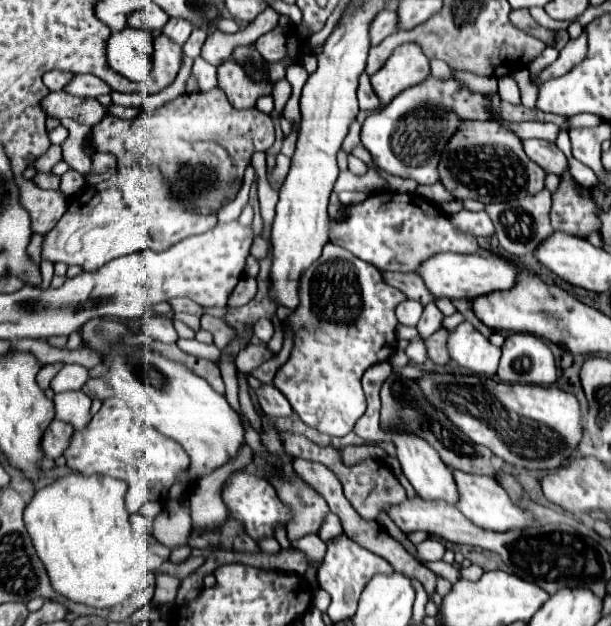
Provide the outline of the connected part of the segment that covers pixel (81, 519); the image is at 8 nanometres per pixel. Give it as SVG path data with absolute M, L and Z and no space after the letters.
M69 473L45 485L33 495L31 503L25 507L23 519L33 539L33 545L39 553L39 559L43 561L51 585L57 593L85 605L113 607L145 587L145 575L149 567L145 565L145 559L139 559L133 535L138 541L148 538L144 534L132 531L129 525L129 513L125 509L125 493L127 485L121 479L111 479L107 475Z

